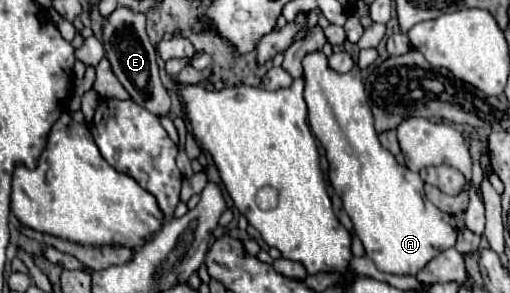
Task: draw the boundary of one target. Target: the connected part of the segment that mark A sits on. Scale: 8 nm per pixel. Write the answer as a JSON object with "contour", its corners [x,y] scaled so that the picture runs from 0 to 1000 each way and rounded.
{"contour":[[[616,174],[600,181],[592,235],[608,440],[639,509],[647,625],[694,761],[694,795],[706,795],[718,877],[733,891],[741,925],[812,945],[843,884],[890,843],[894,747],[835,686],[824,597],[780,563],[773,529],[745,495],[702,229],[686,249],[655,249],[643,195],[631,174]]]}

